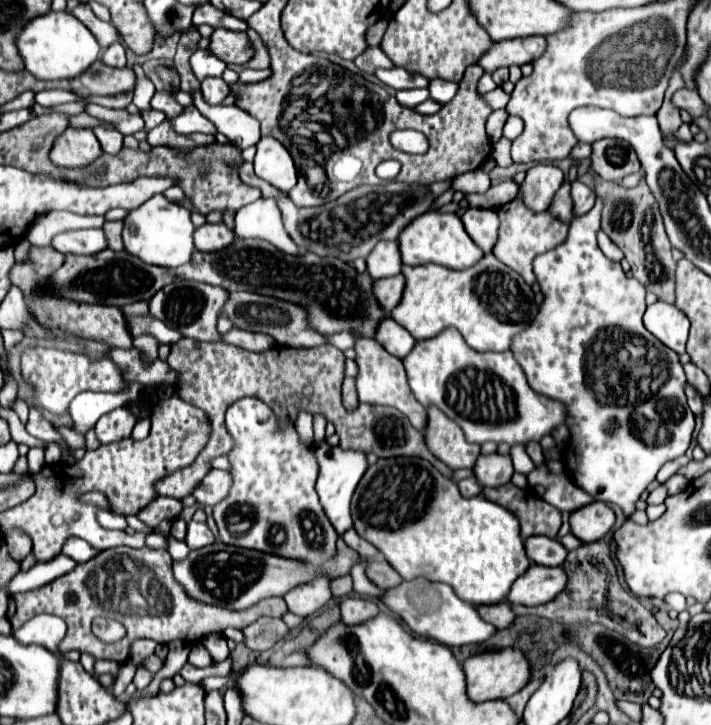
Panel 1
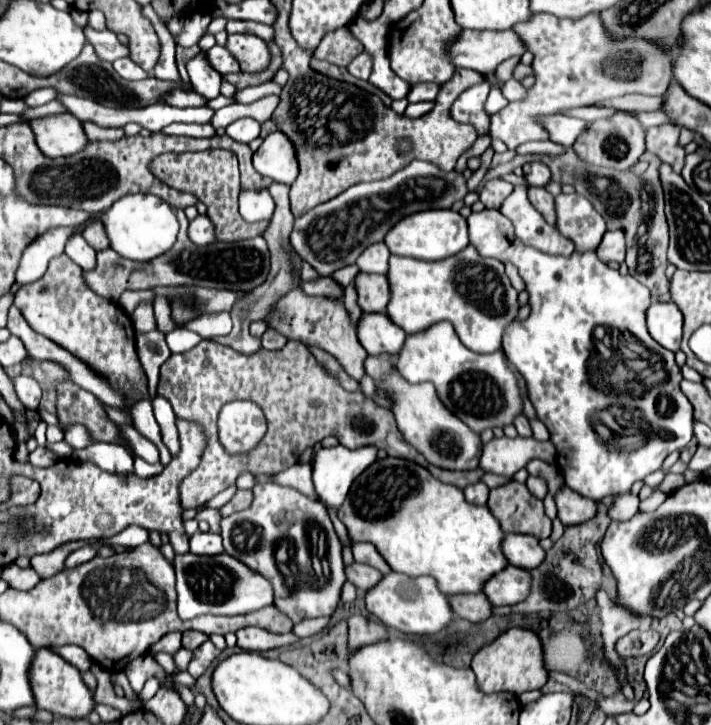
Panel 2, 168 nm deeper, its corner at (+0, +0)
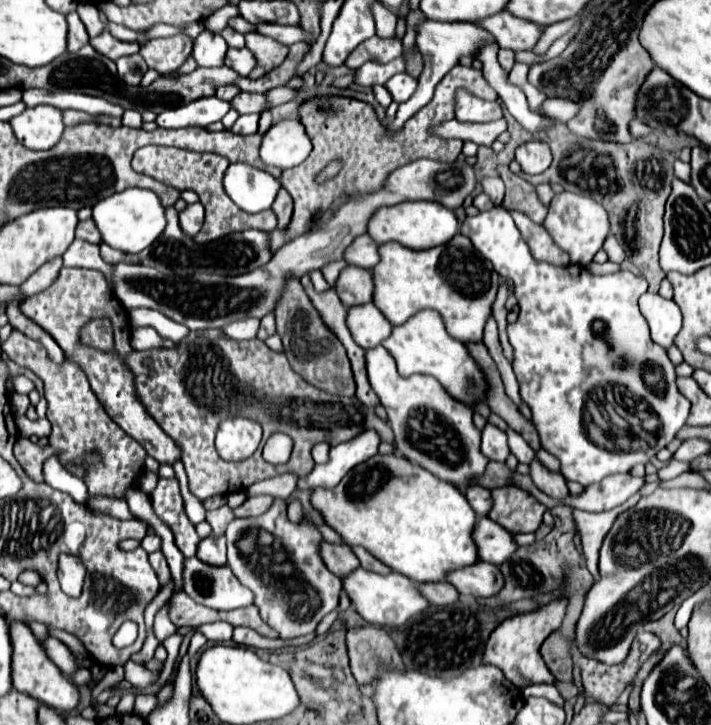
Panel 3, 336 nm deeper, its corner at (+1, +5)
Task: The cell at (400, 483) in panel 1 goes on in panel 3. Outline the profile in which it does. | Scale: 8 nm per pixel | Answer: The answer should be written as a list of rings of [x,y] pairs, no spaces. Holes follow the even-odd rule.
[[[377,453],[351,469],[335,489],[315,489],[311,503],[349,547],[365,547],[381,563],[417,583],[445,581],[447,573],[479,561],[473,541],[477,513],[463,491],[405,457]]]

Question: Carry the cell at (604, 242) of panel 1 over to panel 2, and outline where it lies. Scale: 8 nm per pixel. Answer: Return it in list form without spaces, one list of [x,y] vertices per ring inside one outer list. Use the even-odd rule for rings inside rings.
[[[606,232],[598,250],[596,250],[598,258],[602,262],[624,262],[624,234],[622,232]]]

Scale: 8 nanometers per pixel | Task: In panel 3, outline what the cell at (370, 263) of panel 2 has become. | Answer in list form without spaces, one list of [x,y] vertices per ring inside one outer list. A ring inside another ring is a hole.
[[[369,235],[357,237],[355,243],[351,243],[345,251],[345,261],[357,267],[371,269],[375,263],[379,263],[379,243],[373,241]]]

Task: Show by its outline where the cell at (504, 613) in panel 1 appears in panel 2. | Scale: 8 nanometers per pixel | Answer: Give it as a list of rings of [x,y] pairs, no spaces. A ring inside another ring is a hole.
[[[454,594],[448,600],[452,612],[470,622],[484,622],[492,614],[492,604],[484,594]]]

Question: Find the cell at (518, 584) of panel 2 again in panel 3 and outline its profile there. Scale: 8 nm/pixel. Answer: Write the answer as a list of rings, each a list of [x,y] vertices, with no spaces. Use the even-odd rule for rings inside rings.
[[[483,561],[469,565],[467,569],[451,571],[447,581],[455,585],[461,595],[473,597],[493,597],[503,589],[503,575],[499,573],[499,567]]]

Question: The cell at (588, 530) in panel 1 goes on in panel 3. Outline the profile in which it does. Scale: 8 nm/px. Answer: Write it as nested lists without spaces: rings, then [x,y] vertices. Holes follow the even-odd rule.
[[[537,459],[531,463],[531,479],[533,483],[543,491],[547,493],[549,497],[553,499],[563,499],[569,495],[569,489],[567,489],[567,481],[563,479],[561,473],[551,473],[549,469],[545,469]]]

